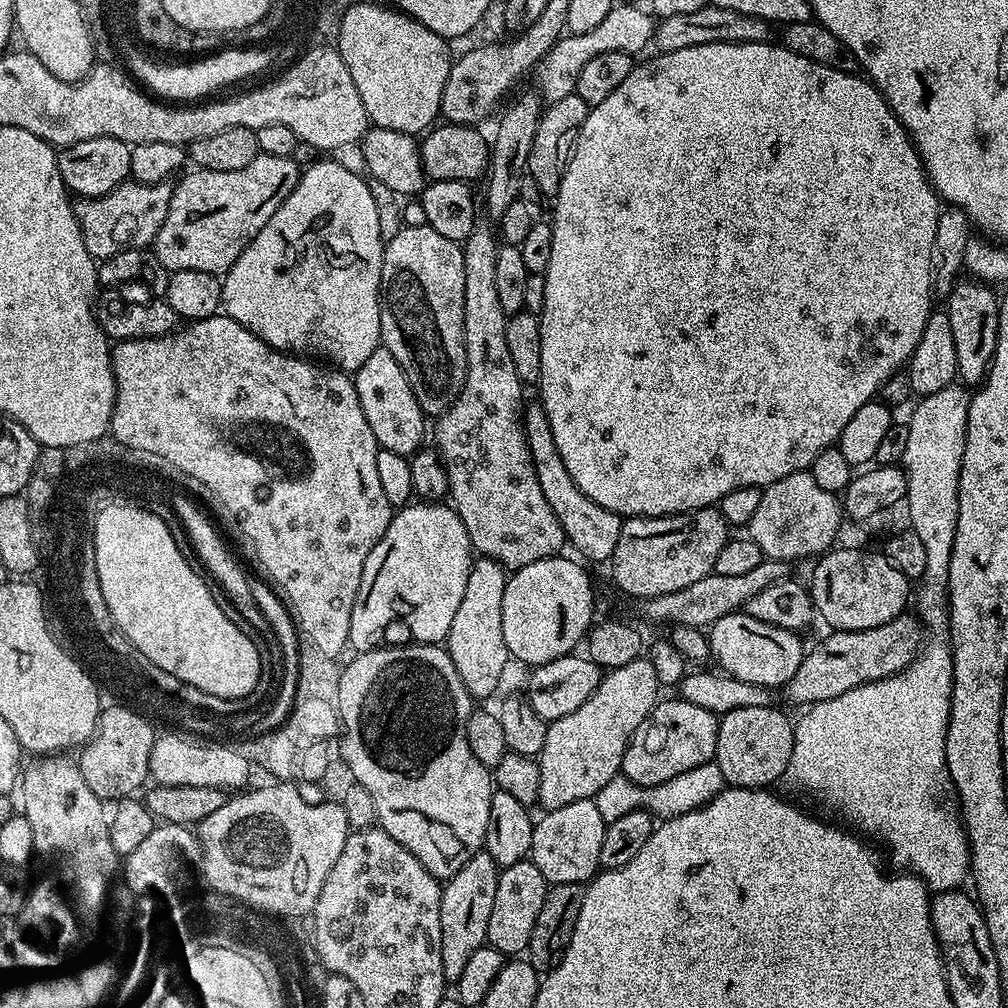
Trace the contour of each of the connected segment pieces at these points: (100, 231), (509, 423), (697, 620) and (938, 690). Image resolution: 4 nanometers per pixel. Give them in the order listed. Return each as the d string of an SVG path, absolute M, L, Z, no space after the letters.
M168 180L157 184L125 182L105 196L93 200L77 199L74 207L86 250L90 250L97 261L103 262L126 250L147 249L155 241L162 222L166 222L172 190L173 185Z
M478 226L462 242L464 249L464 345L466 346L466 382L458 398L435 421L436 444L440 459L448 475L448 496L451 507L462 518L466 534L473 549L481 557L496 560L505 569L515 570L530 566L530 562L545 560L557 555L560 547L565 547L564 531L538 486L538 474L532 465L532 456L528 453L528 443L522 427L522 403L520 391L522 385L518 370L514 370L514 361L510 358L510 349L506 347L506 322L509 313L502 310L498 303L494 262L498 247L498 236L484 226Z
M766 558L758 562L758 566L754 566L754 570L750 570L747 574L721 576L713 574L682 590L674 590L674 594L662 594L650 598L643 605L644 612L656 624L668 624L667 626L685 624L691 628L704 630L714 622L718 622L718 618L726 618L726 614L741 611L744 604L750 602L754 594L766 590L766 586L785 579L789 575L788 568L790 568L789 561Z
M947 639L932 640L921 647L920 653L909 662L908 667L902 672L895 672L881 680L871 680L865 684L854 686L854 690L846 690L846 694L838 694L838 698L830 698L826 702L805 707L804 712L794 724L794 754L790 754L790 766L786 766L784 780L792 783L794 787L809 792L816 800L821 800L832 812L841 816L839 819L845 825L851 826L857 833L865 837L877 836L888 847L892 860L897 864L897 869L907 870L911 875L920 877L933 893L951 892L959 889L963 880L970 876L970 853L968 850L968 837L965 836L962 821L958 815L958 804L954 799L952 779L948 776L948 767L944 761L946 750L946 730L950 718L952 705L952 646Z

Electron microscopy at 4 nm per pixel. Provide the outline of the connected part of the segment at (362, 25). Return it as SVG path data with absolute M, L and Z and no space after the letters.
M352 2L345 10L340 37L337 38L335 47L340 53L342 62L346 62L346 70L350 70L354 86L358 86L362 106L366 106L368 119L375 127L420 134L437 123L442 90L446 90L446 78L450 74L453 61L445 37L434 34L434 30L422 26L422 22L406 15L395 6L383 8L380 4Z

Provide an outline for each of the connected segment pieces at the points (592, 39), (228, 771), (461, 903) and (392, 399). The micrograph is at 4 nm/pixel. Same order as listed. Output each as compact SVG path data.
M613 3L610 14L600 25L594 26L594 30L586 34L565 34L560 40L540 59L540 63L534 69L536 76L535 87L539 95L545 101L551 102L558 98L566 98L573 95L576 91L578 74L582 74L582 66L590 62L598 54L606 54L610 50L619 52L631 52L639 54L644 47L653 43L656 35L657 21L654 19L651 11L635 8L632 4Z
M169 730L161 731L150 750L149 777L156 784L166 786L214 786L225 790L240 790L247 785L244 783L248 780L250 761L242 758L239 747L227 748L215 742L209 742L203 749L196 746L196 741L188 739L187 735L174 737Z
M478 851L458 874L443 885L440 894L440 925L442 926L442 970L444 979L454 982L462 978L467 960L488 939L490 914L494 911L494 894L498 894L500 869L486 851Z
M383 346L376 348L374 354L370 354L370 358L366 358L366 362L362 362L362 366L354 374L354 383L358 402L362 402L362 414L366 414L370 430L374 430L377 445L406 457L421 451L426 417L394 354L390 354L390 350Z

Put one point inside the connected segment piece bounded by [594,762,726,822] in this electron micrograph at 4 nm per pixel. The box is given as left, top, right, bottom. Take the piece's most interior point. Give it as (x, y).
(693, 788)

